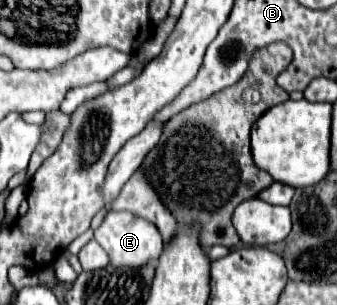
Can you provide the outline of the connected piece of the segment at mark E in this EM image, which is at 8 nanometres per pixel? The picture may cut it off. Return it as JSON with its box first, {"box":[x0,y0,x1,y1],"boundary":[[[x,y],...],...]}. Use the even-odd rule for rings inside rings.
{"box":[95,212,163,266],"boundary":[[[109,212],[103,224],[95,230],[95,240],[105,248],[113,266],[143,266],[145,262],[155,262],[163,252],[157,226],[129,212]]]}

